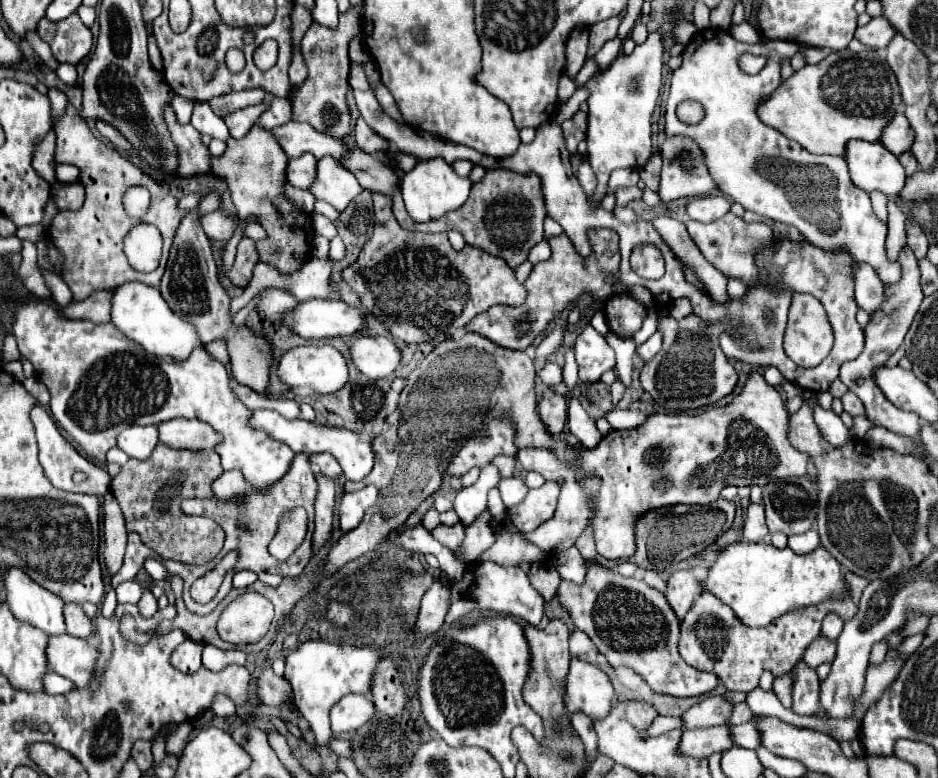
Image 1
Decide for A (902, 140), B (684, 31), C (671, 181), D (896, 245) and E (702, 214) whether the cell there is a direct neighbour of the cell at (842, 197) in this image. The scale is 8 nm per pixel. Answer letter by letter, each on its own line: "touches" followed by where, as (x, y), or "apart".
A: apart
B: touches (691, 38)
C: touches (701, 155)
D: touches (885, 245)
E: touches (726, 195)

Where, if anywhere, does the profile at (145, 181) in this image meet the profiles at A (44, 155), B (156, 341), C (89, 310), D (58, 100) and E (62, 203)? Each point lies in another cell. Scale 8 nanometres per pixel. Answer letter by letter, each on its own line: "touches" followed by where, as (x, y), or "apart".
A: touches (55, 145)
B: touches (137, 281)
C: touches (89, 294)
D: touches (62, 111)
E: touches (83, 198)

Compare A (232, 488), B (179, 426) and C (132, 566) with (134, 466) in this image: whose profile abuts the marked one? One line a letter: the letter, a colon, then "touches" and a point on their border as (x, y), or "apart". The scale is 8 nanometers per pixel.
A: touches (214, 480)
B: touches (185, 448)
C: touches (142, 541)

